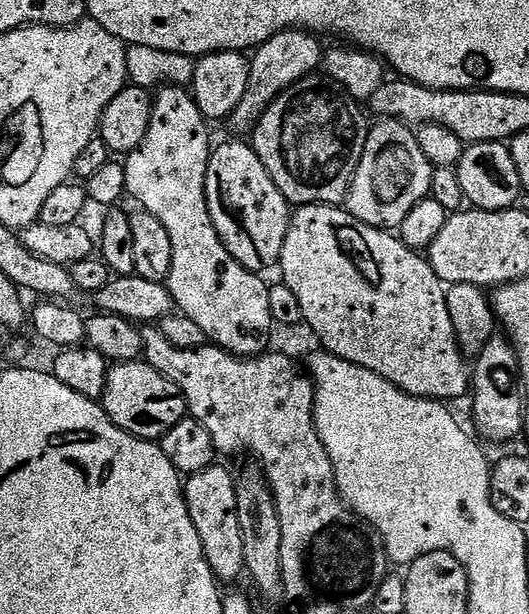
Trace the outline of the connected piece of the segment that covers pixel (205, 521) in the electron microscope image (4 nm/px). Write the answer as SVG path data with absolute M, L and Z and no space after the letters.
M216 463L205 471L190 474L183 487L193 527L197 527L197 535L201 535L201 547L205 551L205 559L220 582L235 581L239 576L242 578L245 573L241 547L241 522L237 520L235 483L236 478L231 477L230 471L222 463Z

